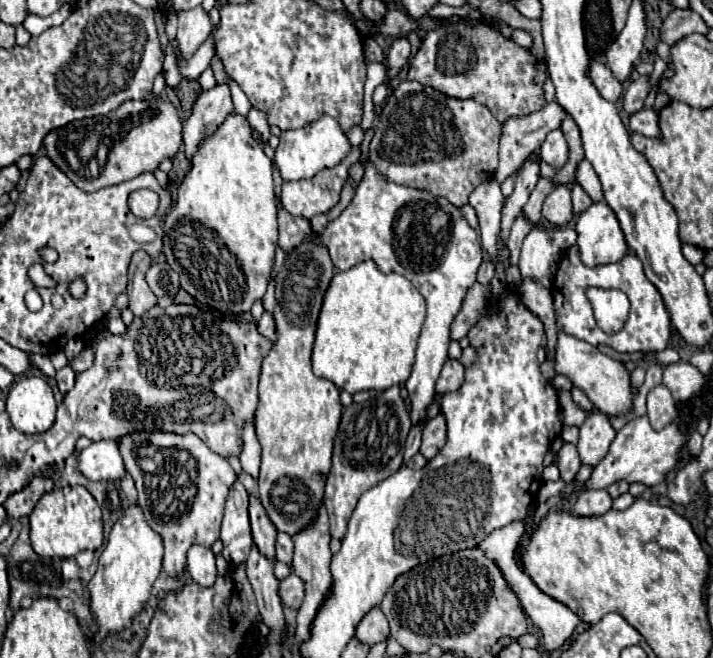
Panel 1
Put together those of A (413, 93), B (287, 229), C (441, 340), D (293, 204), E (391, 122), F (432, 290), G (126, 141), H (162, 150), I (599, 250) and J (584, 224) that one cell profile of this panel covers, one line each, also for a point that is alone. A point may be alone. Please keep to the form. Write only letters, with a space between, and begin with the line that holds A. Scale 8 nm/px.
A E
B
C F
D
G H
I J

